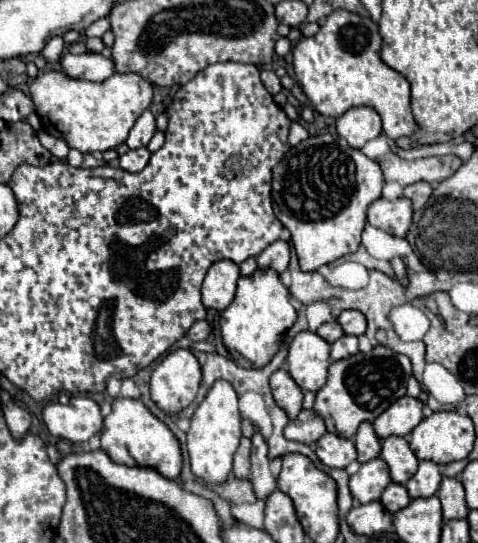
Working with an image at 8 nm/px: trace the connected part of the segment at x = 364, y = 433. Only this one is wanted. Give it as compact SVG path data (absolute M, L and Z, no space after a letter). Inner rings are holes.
M369 421L361 423L355 435L355 447L357 447L357 461L365 463L371 461L375 457L379 457L381 453L381 441L373 431L373 425Z

